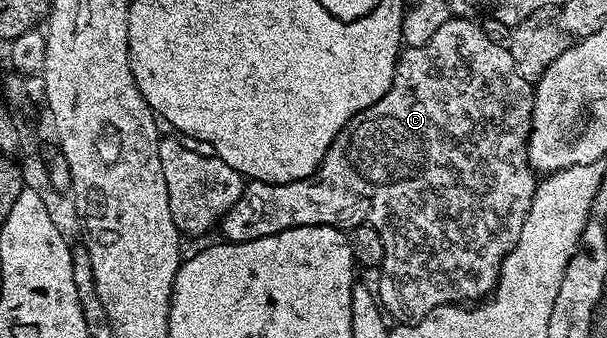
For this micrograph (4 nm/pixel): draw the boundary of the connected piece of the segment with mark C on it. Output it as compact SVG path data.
M451 18L424 42L424 46L406 48L399 55L398 65L394 67L394 81L390 89L370 108L357 112L340 130L340 134L332 142L332 146L324 154L322 165L308 178L288 182L287 184L265 184L259 180L249 181L243 187L240 198L227 210L220 221L220 229L231 244L248 242L256 238L264 238L272 234L280 234L296 226L316 226L331 224L334 228L349 230L356 224L370 224L380 234L384 242L384 258L377 273L377 301L387 313L389 311L398 322L423 320L431 310L441 304L460 304L478 302L490 295L498 284L498 275L502 263L512 246L520 238L520 226L524 226L524 218L528 218L528 208L532 206L534 192L538 188L536 173L530 166L530 158L526 154L526 140L530 136L530 119L534 105L534 89L531 81L516 70L516 62L512 58L509 47L505 43L497 44L484 29L481 23L470 18Z

